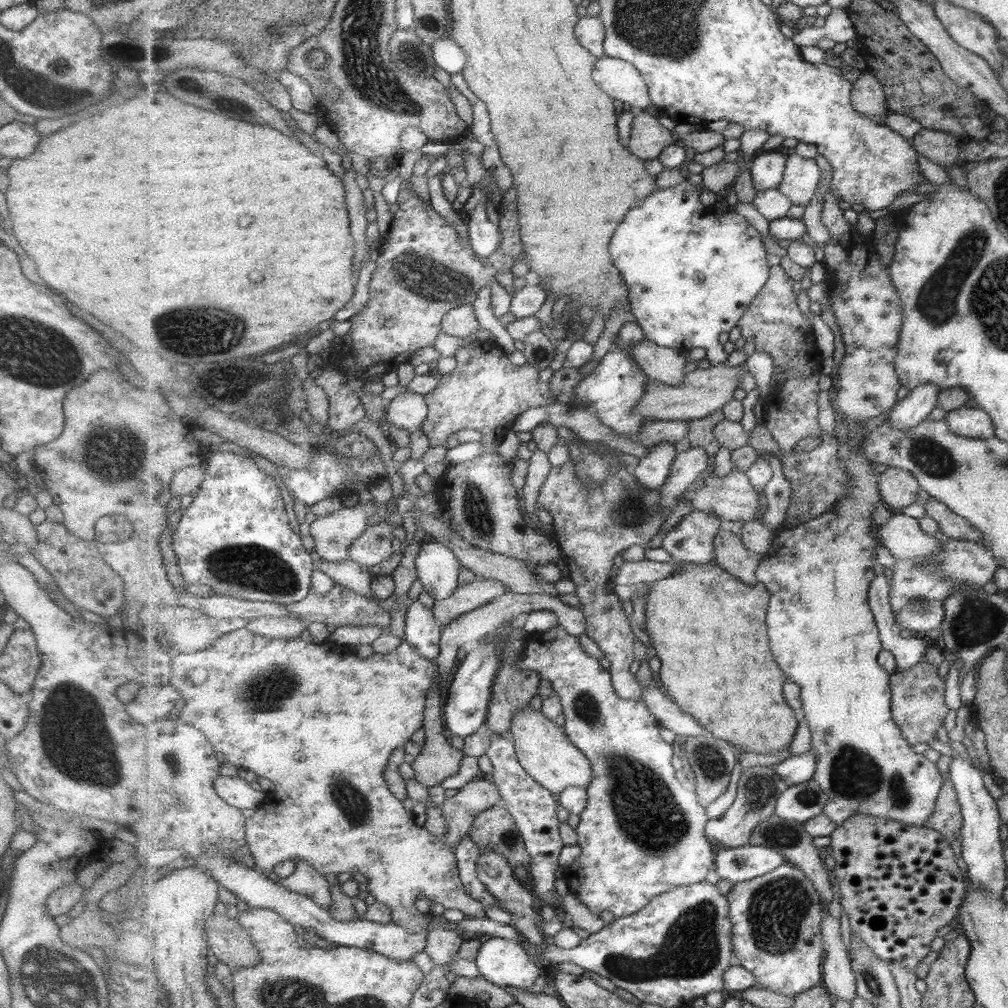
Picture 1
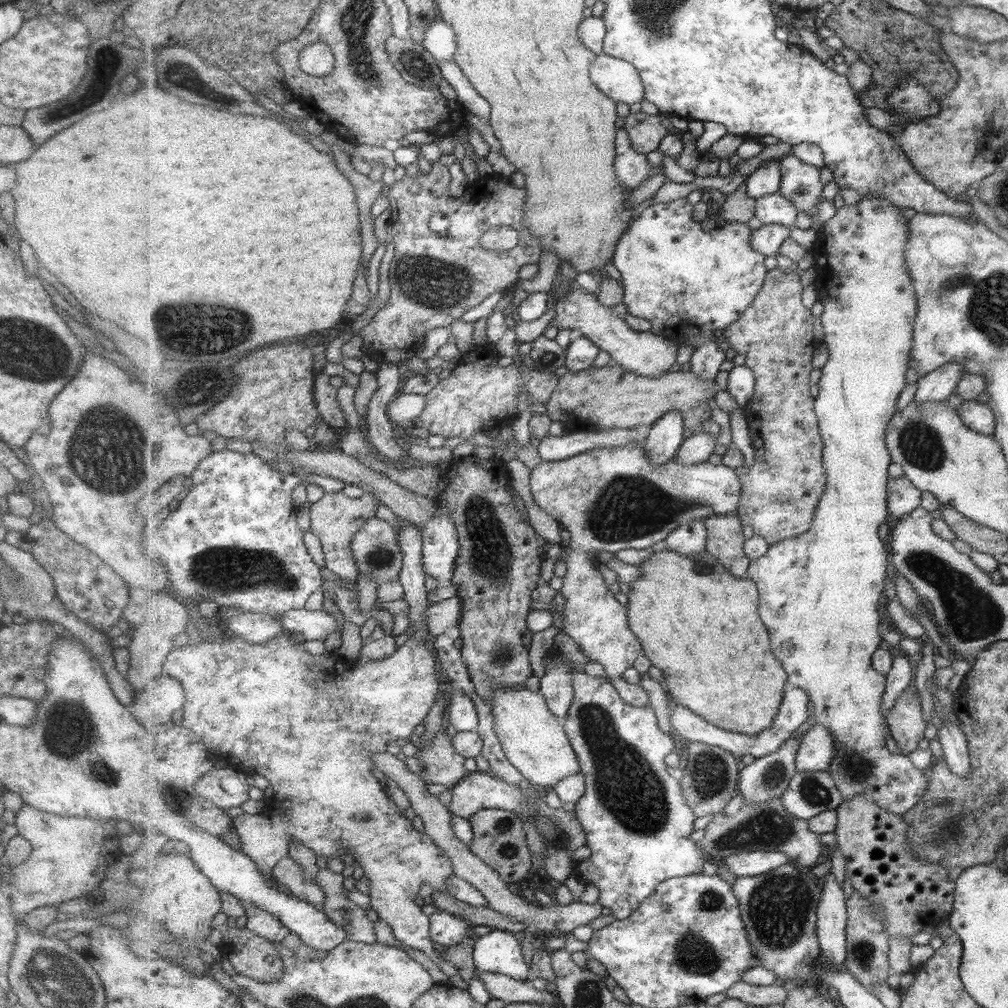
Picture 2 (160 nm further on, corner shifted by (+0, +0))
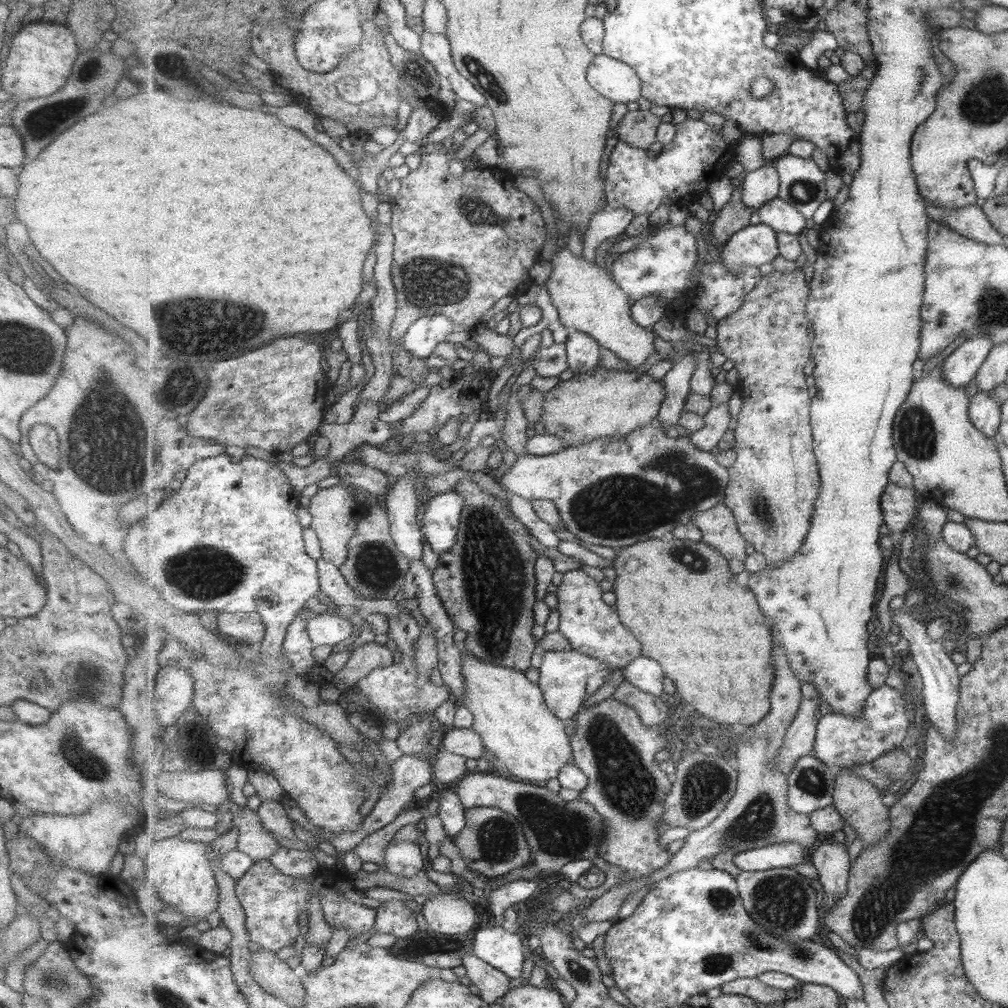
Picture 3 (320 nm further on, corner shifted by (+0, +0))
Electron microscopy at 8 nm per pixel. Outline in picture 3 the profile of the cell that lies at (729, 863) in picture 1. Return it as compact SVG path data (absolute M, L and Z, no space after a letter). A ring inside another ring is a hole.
M780 842L779 844L754 848L739 852L734 863L741 871L755 872L772 868L787 868L810 860L810 855L798 842Z

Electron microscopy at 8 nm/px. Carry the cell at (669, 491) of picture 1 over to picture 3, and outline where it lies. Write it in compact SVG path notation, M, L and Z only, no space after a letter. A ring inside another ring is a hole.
M714 404L711 410L704 416L705 426L690 435L693 444L696 444L701 450L713 450L721 438L727 434L729 424L731 424L731 410L729 404Z

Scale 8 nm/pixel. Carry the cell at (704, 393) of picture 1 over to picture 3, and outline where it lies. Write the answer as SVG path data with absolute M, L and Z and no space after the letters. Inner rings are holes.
M597 365L593 370L574 373L567 381L559 381L550 391L544 393L544 432L564 440L566 446L575 447L590 443L595 439L619 439L631 434L635 429L646 427L658 416L666 395L664 382L653 380L645 372L607 369Z

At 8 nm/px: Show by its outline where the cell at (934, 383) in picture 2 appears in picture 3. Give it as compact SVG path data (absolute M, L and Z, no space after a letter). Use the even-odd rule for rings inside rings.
M975 334L954 349L944 361L944 379L949 384L965 386L976 376L981 364L992 350L991 340L985 334Z

